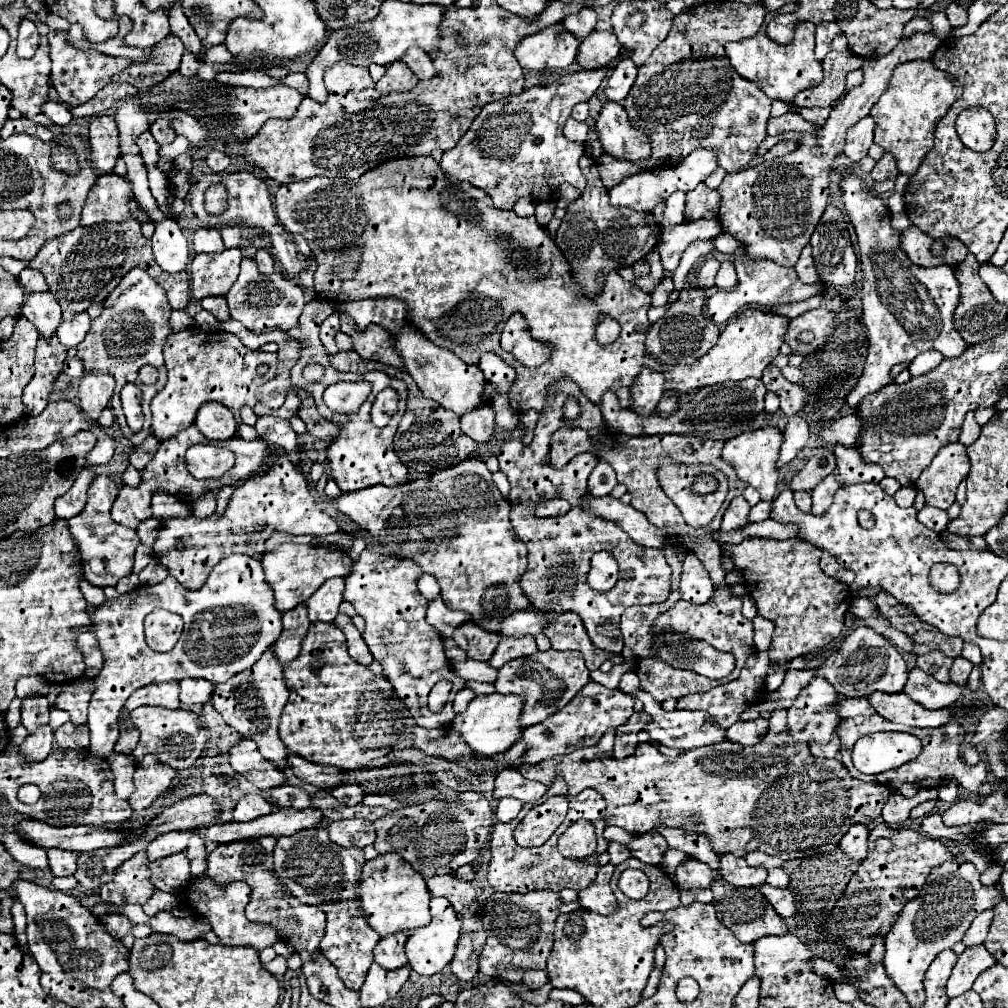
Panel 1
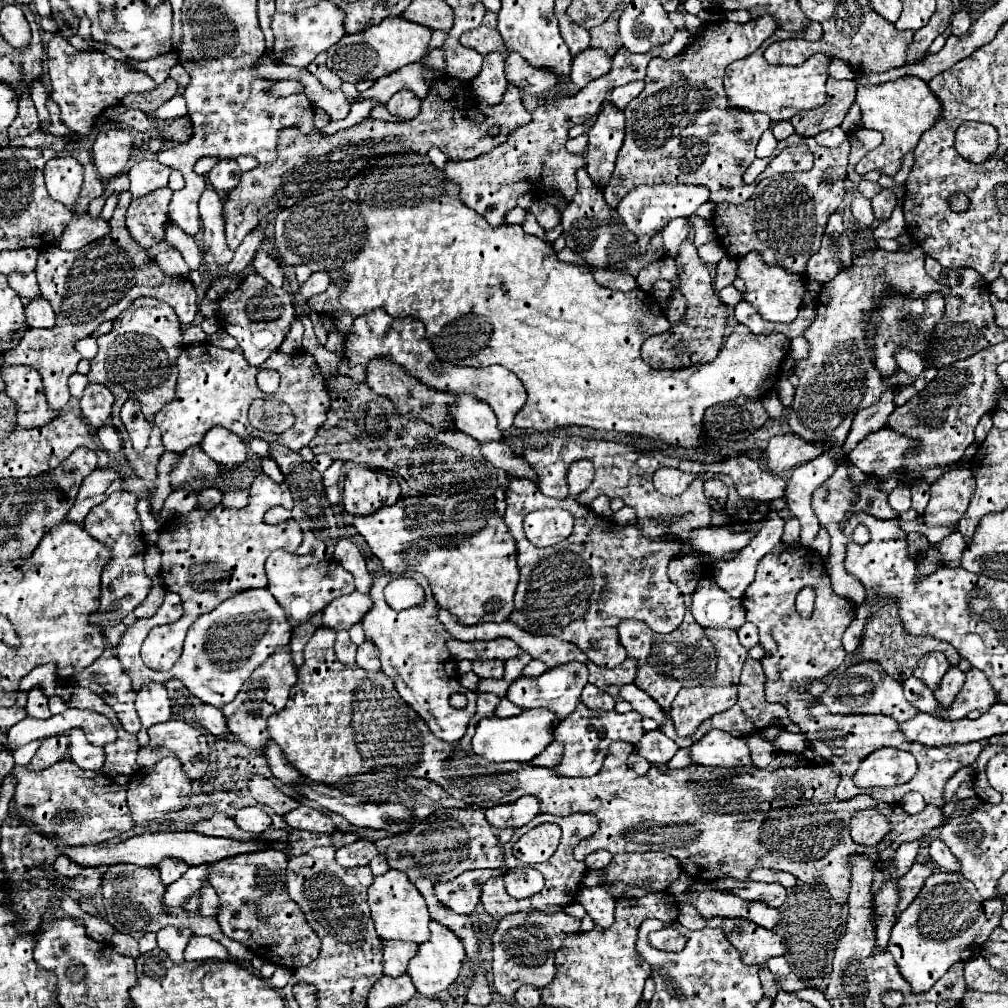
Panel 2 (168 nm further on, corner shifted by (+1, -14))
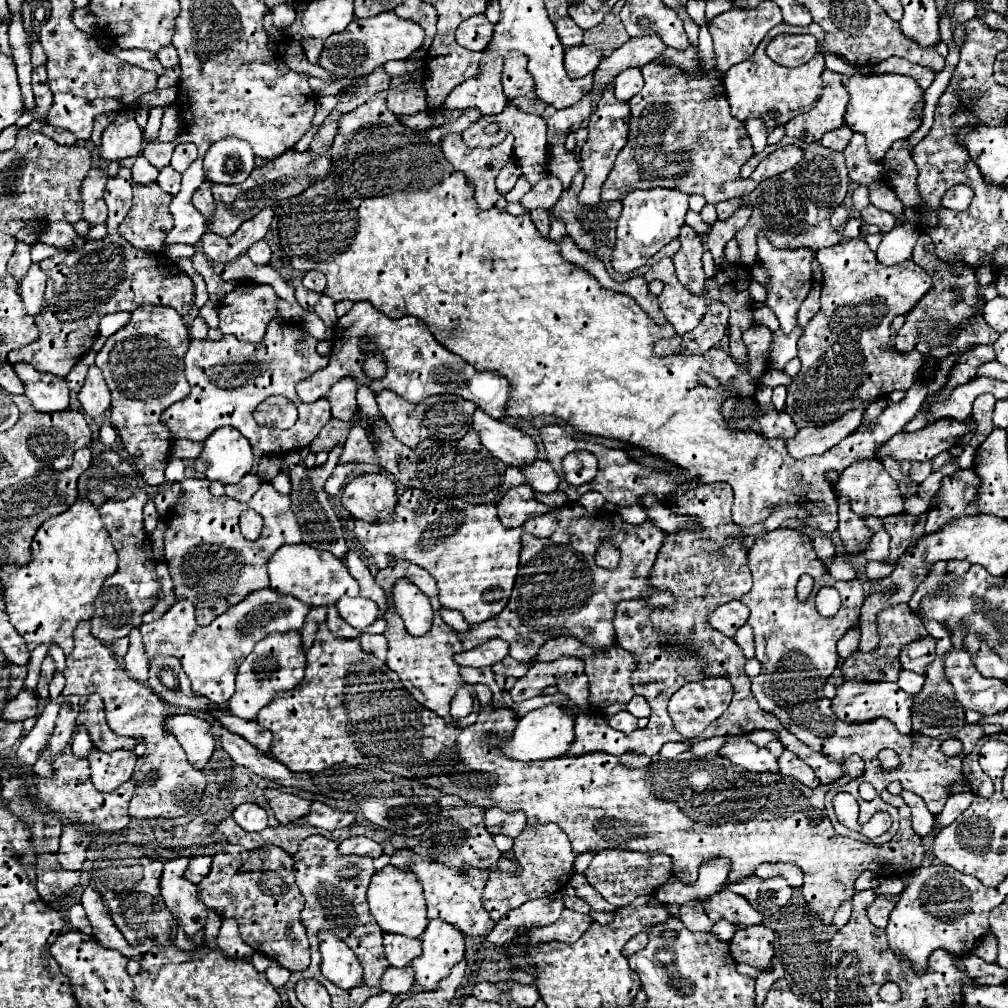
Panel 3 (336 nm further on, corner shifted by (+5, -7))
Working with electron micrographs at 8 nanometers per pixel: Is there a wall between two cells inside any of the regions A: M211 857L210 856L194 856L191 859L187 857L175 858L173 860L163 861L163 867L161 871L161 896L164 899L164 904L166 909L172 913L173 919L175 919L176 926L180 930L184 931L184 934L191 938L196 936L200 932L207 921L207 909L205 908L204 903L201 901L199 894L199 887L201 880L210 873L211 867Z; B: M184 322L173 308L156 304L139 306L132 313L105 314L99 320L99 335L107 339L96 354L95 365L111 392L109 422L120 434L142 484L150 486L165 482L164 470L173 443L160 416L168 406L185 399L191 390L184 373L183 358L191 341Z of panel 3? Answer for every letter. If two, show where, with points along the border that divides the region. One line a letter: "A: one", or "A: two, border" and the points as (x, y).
A: two, border (189, 859), (183, 875), (192, 883), (197, 884)
B: two, border (131, 313), (127, 322), (107, 338)

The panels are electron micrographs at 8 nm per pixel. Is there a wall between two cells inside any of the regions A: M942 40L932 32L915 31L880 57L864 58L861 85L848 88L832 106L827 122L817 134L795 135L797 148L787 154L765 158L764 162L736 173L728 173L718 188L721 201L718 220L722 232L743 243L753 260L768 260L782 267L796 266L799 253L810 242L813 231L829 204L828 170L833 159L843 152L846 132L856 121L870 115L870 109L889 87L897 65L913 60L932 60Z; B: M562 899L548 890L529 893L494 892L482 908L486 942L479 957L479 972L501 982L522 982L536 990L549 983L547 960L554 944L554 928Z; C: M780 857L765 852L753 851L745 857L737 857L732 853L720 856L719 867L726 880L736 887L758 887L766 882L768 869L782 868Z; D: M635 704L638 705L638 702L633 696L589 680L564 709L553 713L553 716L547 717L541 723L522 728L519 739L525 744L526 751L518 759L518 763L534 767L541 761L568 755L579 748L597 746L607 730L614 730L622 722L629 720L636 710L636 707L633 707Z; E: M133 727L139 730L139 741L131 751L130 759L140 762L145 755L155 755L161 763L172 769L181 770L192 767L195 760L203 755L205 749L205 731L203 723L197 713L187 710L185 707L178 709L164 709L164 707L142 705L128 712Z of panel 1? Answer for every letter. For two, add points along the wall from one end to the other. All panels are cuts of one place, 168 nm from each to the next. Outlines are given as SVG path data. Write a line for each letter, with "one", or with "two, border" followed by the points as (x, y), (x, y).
A: one
B: two, border (545, 970), (530, 969), (521, 977), (522, 981)
C: two, border (744, 857), (748, 864), (763, 867), (767, 870)
D: one
E: one

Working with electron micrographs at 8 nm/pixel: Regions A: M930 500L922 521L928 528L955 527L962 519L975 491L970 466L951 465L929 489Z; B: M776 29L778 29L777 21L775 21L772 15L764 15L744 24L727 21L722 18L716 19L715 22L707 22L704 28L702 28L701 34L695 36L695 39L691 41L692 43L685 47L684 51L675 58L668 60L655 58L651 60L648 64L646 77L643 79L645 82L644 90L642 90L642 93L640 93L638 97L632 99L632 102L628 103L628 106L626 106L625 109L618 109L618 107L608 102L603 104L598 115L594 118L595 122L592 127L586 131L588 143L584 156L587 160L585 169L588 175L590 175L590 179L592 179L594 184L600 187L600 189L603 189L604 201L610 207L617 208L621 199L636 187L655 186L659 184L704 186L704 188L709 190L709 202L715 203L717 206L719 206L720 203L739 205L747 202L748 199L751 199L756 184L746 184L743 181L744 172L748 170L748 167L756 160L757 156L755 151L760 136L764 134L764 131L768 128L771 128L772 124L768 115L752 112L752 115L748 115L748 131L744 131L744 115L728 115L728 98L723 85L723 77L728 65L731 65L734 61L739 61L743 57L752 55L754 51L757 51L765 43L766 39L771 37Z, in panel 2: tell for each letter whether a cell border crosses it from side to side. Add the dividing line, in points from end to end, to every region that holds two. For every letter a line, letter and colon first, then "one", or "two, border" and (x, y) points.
A: one
B: two, border (623, 110), (624, 137), (621, 147), (617, 152), (613, 171), (603, 190)

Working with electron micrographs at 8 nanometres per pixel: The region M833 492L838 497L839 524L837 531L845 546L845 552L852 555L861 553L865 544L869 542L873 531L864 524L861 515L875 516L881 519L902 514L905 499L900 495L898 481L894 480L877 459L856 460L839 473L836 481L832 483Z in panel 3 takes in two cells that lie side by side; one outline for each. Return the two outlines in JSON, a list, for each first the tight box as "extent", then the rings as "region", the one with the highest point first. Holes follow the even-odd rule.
[{"extent":[832,459,905,519],"region":[[[877,459],[856,460],[839,473],[836,481],[832,483],[833,492],[837,497],[846,497],[850,510],[856,515],[875,516],[881,519],[902,514],[904,512],[905,499],[900,495],[898,481],[894,480]]]},{"extent":[837,497,873,555],"region":[[[846,497],[838,498],[839,524],[837,531],[845,546],[845,552],[852,555],[861,553],[865,544],[869,542],[873,531],[864,524],[861,515],[856,515],[850,510]]]}]

